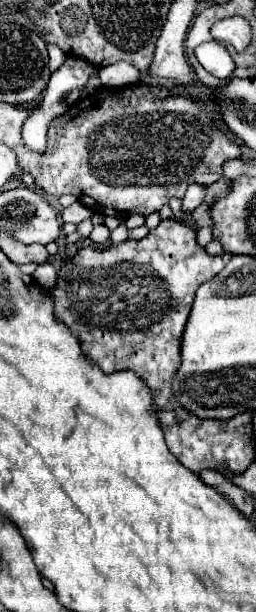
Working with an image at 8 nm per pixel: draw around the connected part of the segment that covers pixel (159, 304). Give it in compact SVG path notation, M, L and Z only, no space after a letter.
M173 218L161 220L161 224L141 240L113 244L107 250L79 250L77 256L59 270L57 286L53 290L55 316L73 330L73 334L81 340L83 354L87 354L95 364L99 364L101 370L105 370L107 374L119 370L133 370L149 384L155 404L159 406L161 426L181 426L183 422L191 422L195 426L199 418L191 416L187 408L177 406L171 382L175 380L175 370L181 362L181 336L191 312L195 292L203 282L217 276L223 266L223 256L211 256L203 246L197 244L195 228L181 224Z

